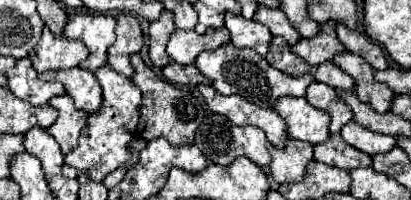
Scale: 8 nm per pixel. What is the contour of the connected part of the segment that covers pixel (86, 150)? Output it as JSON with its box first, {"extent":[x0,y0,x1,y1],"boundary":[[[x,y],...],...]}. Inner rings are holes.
{"extent":[64,66,140,180],"boundary":[[[108,66],[98,68],[94,72],[102,86],[102,106],[96,114],[88,116],[88,126],[80,134],[80,144],[66,154],[64,162],[74,166],[78,172],[88,172],[92,180],[104,180],[104,176],[118,166],[130,168],[138,162],[138,154],[128,152],[128,142],[136,136],[138,126],[138,108],[140,108],[140,90],[130,82],[130,78],[114,72]]]}

